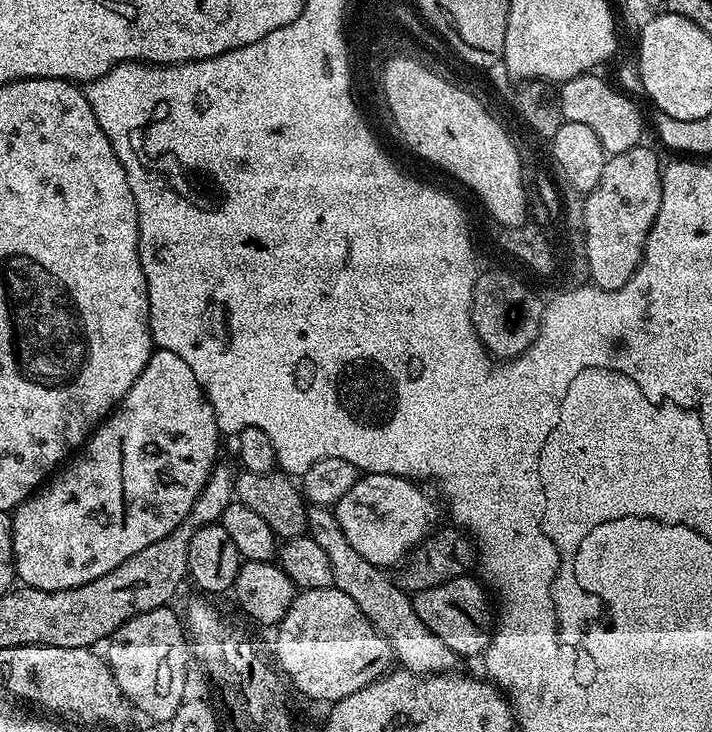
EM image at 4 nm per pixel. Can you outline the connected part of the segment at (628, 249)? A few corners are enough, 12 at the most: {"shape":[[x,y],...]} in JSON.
{"shape":[[608,156],[584,199],[591,283],[634,274],[662,202],[662,163]]}

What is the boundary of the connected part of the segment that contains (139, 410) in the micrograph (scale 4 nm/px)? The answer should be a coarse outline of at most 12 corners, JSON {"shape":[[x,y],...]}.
{"shape":[[156,348],[11,513],[19,583],[94,582],[166,538],[222,439]]}

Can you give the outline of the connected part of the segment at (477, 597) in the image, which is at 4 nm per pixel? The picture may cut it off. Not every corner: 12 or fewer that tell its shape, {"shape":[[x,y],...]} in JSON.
{"shape":[[465,574],[412,596],[460,658],[483,657],[494,608]]}

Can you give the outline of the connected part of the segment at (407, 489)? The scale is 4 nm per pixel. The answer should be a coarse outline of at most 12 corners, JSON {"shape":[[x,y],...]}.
{"shape":[[361,475],[334,505],[346,542],[376,568],[433,531],[407,476]]}

